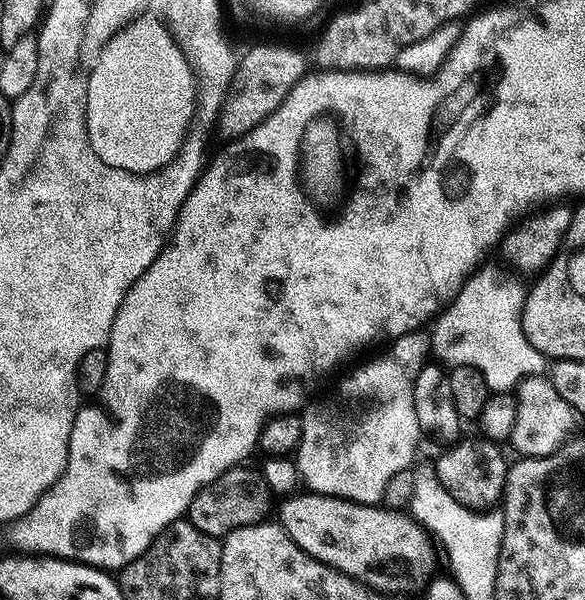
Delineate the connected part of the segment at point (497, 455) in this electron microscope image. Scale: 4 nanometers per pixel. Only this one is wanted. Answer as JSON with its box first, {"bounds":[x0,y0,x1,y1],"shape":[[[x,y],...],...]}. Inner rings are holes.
{"bounds":[434,435,508,511],"shape":[[[481,435],[467,436],[457,443],[451,444],[447,453],[438,457],[434,465],[434,473],[438,476],[441,492],[452,495],[456,503],[460,503],[469,509],[490,511],[502,500],[502,494],[506,487],[506,471],[508,460],[501,453],[499,442],[488,441]]]}

